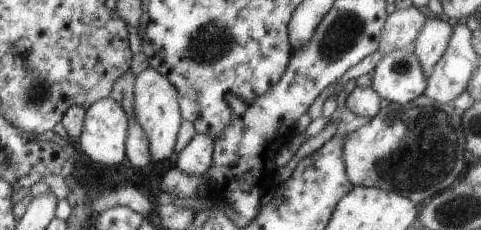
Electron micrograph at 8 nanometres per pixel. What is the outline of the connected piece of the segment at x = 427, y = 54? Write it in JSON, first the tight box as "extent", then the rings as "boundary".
{"extent":[413,16,453,77],"boundary":[[[434,16],[428,17],[423,24],[423,30],[413,43],[414,52],[426,77],[431,76],[435,64],[445,54],[453,34],[453,27],[447,21]]]}

